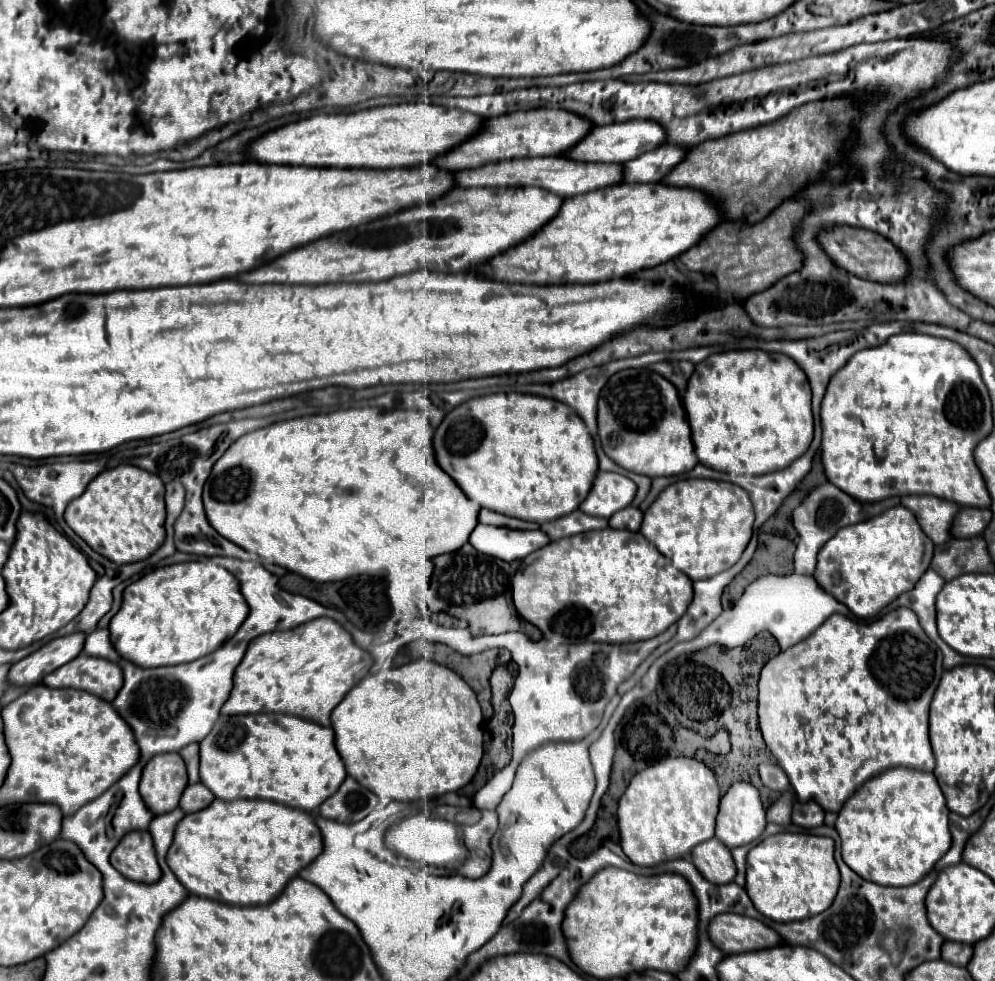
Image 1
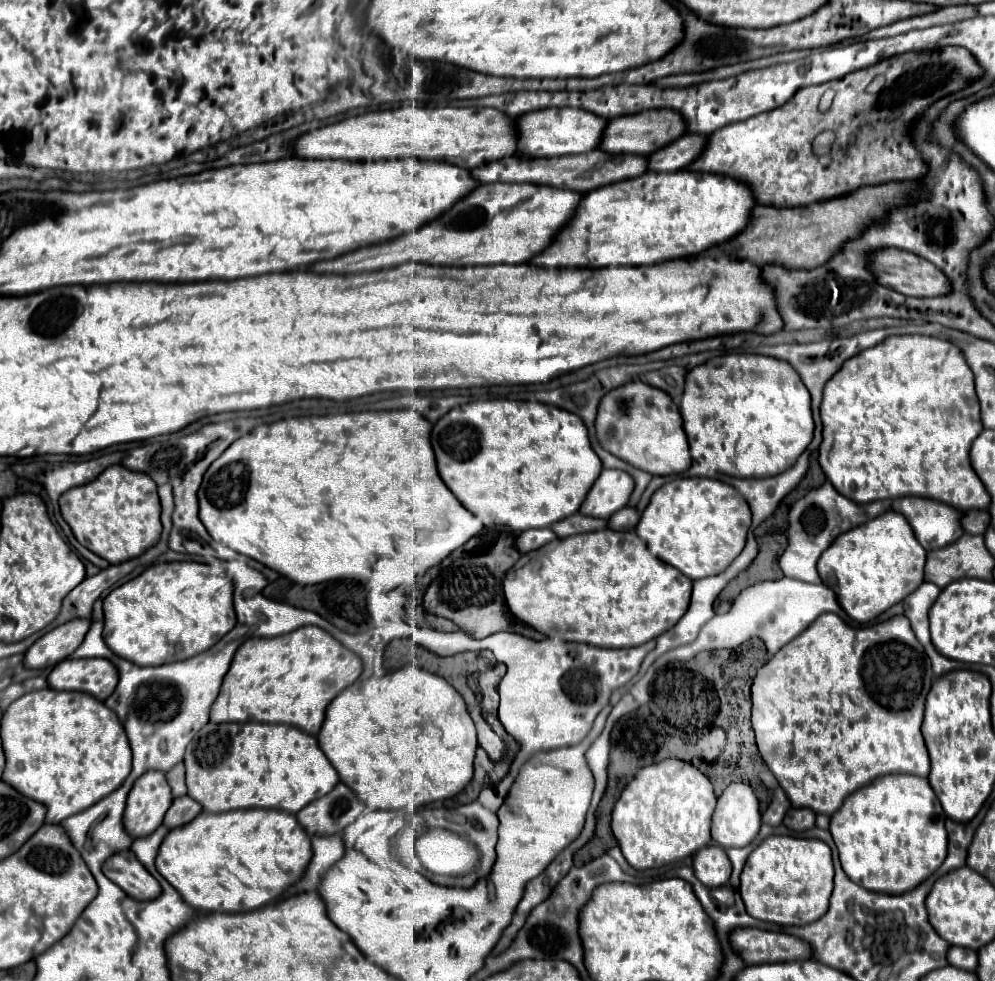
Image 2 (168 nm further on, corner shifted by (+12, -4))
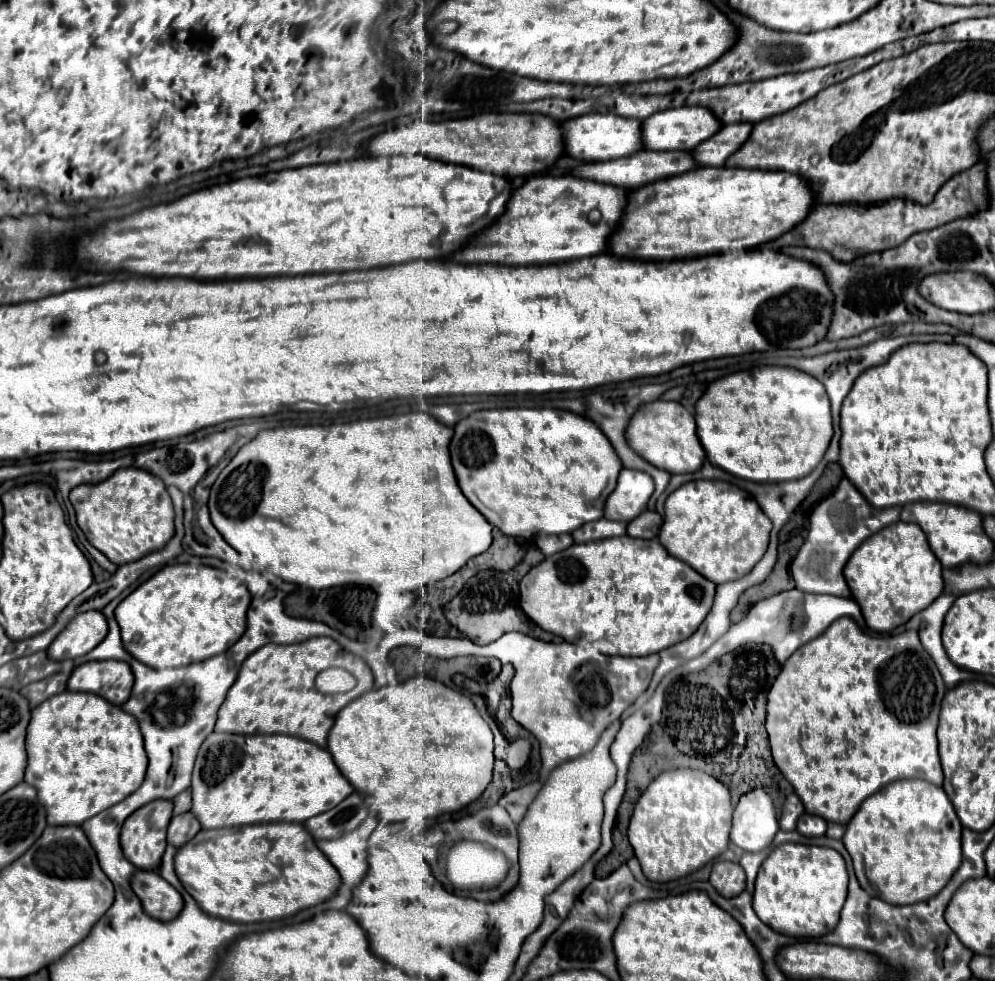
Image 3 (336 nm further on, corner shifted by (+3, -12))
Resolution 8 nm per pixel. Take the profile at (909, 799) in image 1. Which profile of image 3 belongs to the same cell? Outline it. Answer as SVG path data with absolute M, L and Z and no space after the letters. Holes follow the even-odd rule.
M896 780L884 786L880 792L872 794L862 802L854 818L846 824L846 834L842 838L848 854L854 862L854 872L860 886L876 898L890 904L914 904L938 894L952 874L960 866L962 824L948 800L944 788L930 784L926 780Z

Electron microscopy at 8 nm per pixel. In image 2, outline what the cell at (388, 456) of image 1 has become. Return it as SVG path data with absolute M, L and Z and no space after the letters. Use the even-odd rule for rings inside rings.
M383 410L383 412L349 412L349 414L331 414L331 416L309 416L309 418L287 418L273 424L261 424L249 434L233 442L205 472L203 484L199 488L199 518L209 530L209 536L231 550L249 556L263 566L287 576L297 584L319 584L339 578L371 580L385 578L389 588L397 586L415 586L415 578L423 576L431 566L443 562L451 552L461 548L469 538L473 538L483 524L451 494L445 482L437 474L433 448L429 442L431 422L427 422L415 410Z

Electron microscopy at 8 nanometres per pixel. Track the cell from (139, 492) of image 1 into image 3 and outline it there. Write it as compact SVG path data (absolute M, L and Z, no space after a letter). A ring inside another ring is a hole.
M120 468L104 482L80 484L70 492L70 502L88 542L118 566L160 550L174 536L174 508L166 486L140 468Z

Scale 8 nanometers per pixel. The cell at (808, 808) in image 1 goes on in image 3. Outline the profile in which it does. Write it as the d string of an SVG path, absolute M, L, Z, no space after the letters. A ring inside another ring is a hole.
M802 814L796 828L802 836L822 836L826 832L826 820L814 814Z

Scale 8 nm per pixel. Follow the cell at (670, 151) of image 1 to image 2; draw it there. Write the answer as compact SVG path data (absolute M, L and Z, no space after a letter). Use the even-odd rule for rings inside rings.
M683 134L647 158L647 172L677 172L687 168L703 150L707 136Z

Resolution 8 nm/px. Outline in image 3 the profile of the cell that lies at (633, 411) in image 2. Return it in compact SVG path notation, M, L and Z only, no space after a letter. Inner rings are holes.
M658 400L652 404L640 406L640 410L632 416L632 420L626 428L626 438L628 438L628 444L642 458L646 458L650 464L654 464L662 470L668 470L670 474L694 472L706 460L706 452L696 434L694 416L678 402Z

